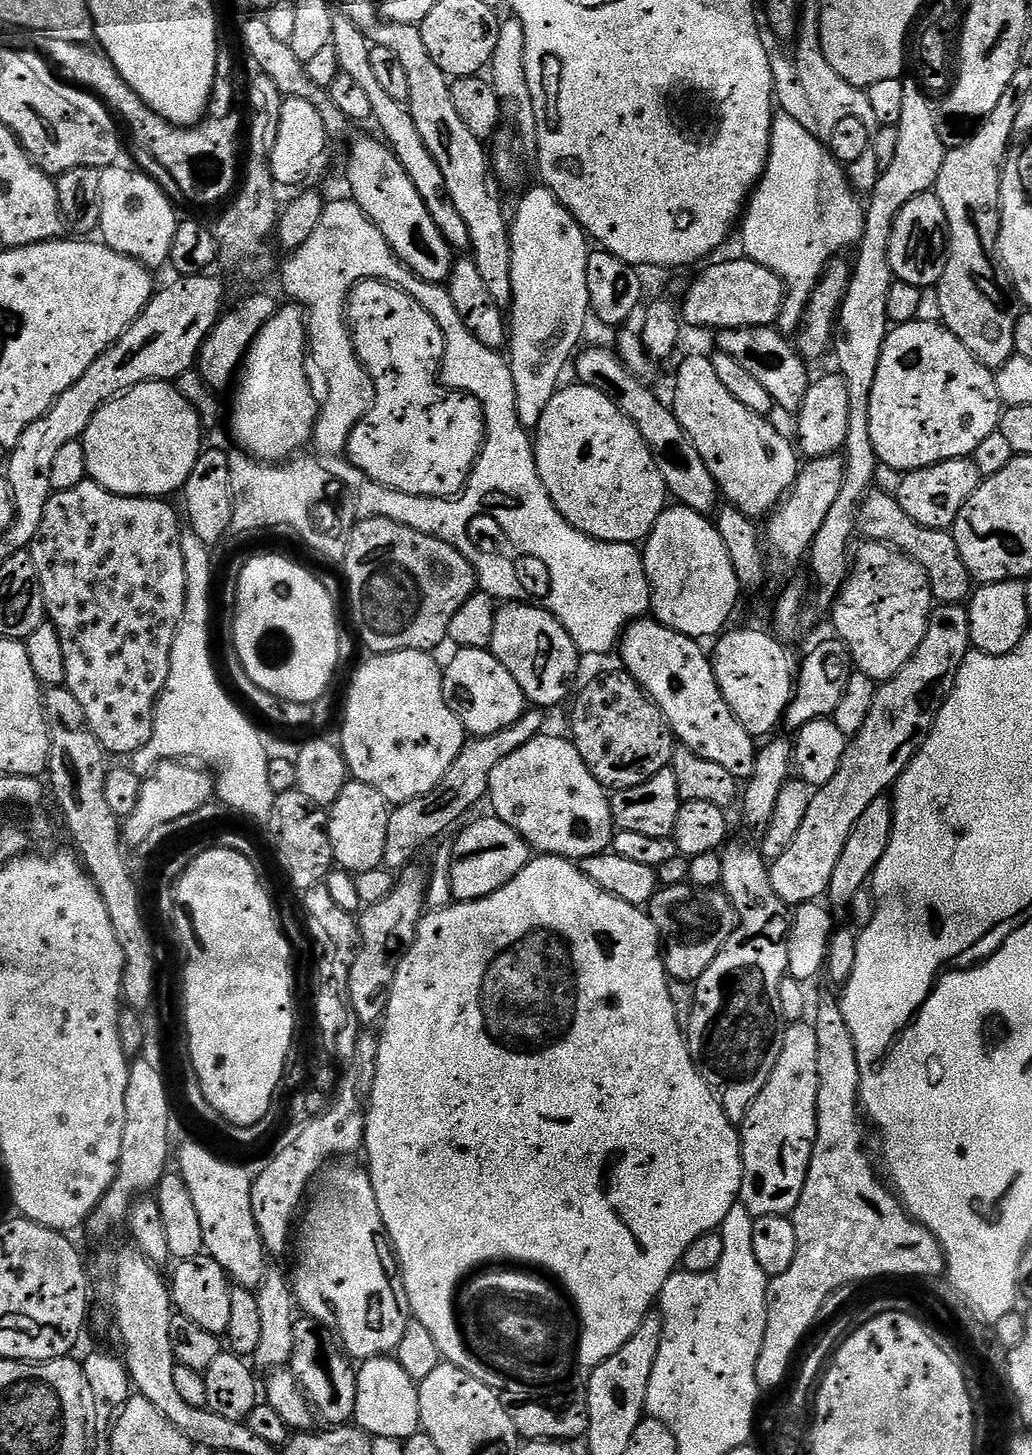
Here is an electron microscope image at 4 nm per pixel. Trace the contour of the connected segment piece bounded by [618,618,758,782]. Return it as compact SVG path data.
M641 618L639 620L635 620L635 622L629 624L628 627L624 629L624 634L620 637L618 653L620 652L621 658L624 659L624 664L622 664L623 671L630 673L630 675L640 683L641 688L644 689L644 693L646 693L662 710L662 714L666 718L666 722L672 728L673 737L675 737L683 747L694 750L694 754L698 754L702 758L710 758L710 762L718 762L718 766L722 766L725 770L730 770L730 774L734 774L734 778L737 782L746 782L754 774L754 762L756 761L756 753L758 751L757 741L734 718L734 714L730 710L730 706L726 706L726 702L718 690L718 682L716 681L714 670L712 669L712 661L709 653L707 651L703 652L700 647L701 645L697 643L697 641L693 640L692 637L687 636L686 634L678 634L678 630L670 630L655 618Z

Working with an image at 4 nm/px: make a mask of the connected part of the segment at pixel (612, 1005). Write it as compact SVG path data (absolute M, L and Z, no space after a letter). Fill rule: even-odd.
M543 854L529 859L528 865L494 894L481 900L454 902L441 912L428 912L420 921L420 929L416 931L416 941L408 947L408 951L404 953L404 957L396 968L392 990L388 993L388 1008L384 1011L382 1021L384 1029L379 1029L378 1032L380 1045L378 1046L377 1074L374 1077L372 1094L366 1100L363 1146L363 1151L368 1152L366 1171L368 1177L372 1179L374 1194L378 1198L378 1210L382 1214L384 1228L388 1232L388 1239L392 1241L394 1255L400 1265L400 1276L404 1279L409 1313L416 1322L429 1330L434 1342L437 1343L441 1357L447 1363L458 1366L458 1370L466 1370L470 1378L478 1378L482 1386L491 1388L495 1386L498 1383L496 1376L492 1376L492 1372L484 1372L480 1364L472 1364L472 1360L464 1356L464 1348L460 1348L460 1340L456 1340L456 1328L452 1328L452 1312L448 1312L448 1296L452 1296L452 1284L456 1284L456 1276L460 1276L464 1268L472 1268L472 1264L480 1264L480 1260L493 1260L496 1256L512 1256L516 1260L536 1260L536 1264L548 1264L552 1272L560 1272L560 1276L564 1276L564 1284L572 1288L572 1296L580 1300L580 1312L584 1312L586 1330L584 1331L584 1357L580 1359L580 1368L591 1370L602 1362L606 1362L606 1358L613 1356L632 1337L634 1330L642 1326L648 1313L653 1311L654 1305L659 1301L660 1292L666 1286L666 1282L672 1277L672 1273L681 1267L686 1250L690 1250L690 1246L694 1246L694 1242L698 1242L698 1238L702 1238L706 1233L717 1231L723 1224L726 1214L730 1214L732 1207L739 1201L740 1187L744 1177L740 1133L737 1125L730 1123L726 1118L724 1108L712 1092L711 1086L698 1074L694 1066L685 1029L674 1018L674 1002L670 998L669 983L670 977L664 970L664 958L660 950L660 935L647 911L630 902L622 902L622 898L614 898L614 894L606 894L606 890L590 882L590 878L586 878L584 871L573 861L566 860L562 856Z

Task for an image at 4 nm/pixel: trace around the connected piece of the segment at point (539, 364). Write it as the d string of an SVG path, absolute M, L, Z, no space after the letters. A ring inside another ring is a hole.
M543 186L521 198L509 232L512 303L508 361L519 422L521 427L534 430L551 398L559 391L559 380L579 349L586 322L590 320L586 266L592 250L580 223Z

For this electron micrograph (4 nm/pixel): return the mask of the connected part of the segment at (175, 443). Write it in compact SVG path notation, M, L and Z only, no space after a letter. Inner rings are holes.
M151 380L134 386L123 396L103 404L84 431L82 443L89 477L119 496L171 497L171 492L179 493L183 489L190 478L190 470L194 470L194 462L198 462L202 451L200 432L202 421L195 406L177 390L175 383Z

